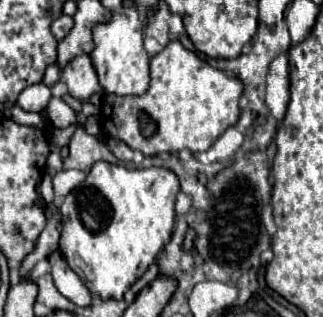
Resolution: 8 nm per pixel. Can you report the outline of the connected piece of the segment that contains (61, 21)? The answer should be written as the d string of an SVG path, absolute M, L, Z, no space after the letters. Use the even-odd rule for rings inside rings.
M59 16L55 22L53 22L53 26L51 26L51 30L53 30L53 36L61 42L67 34L69 34L69 30L73 28L73 18L71 16Z

